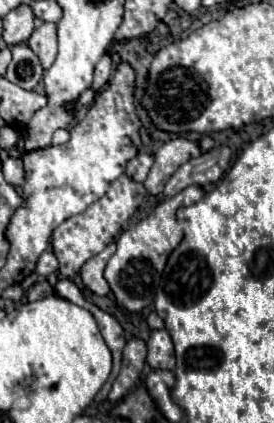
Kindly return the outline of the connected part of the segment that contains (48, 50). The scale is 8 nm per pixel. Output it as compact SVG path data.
M43 22L39 24L33 34L27 40L27 46L39 56L41 66L47 70L57 54L57 34L55 34L55 24Z

